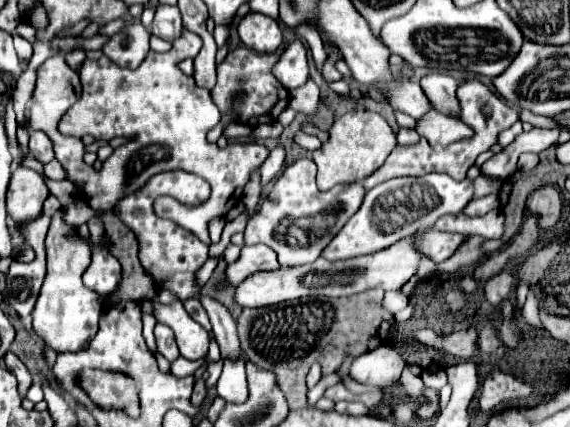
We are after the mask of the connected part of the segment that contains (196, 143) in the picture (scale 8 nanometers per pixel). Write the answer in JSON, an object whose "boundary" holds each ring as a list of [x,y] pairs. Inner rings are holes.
{"boundary":[[[185,29],[183,37],[173,41],[171,51],[149,55],[135,71],[117,67],[109,57],[85,59],[79,73],[83,83],[81,99],[79,75],[65,63],[63,55],[51,57],[37,67],[37,83],[33,97],[29,101],[31,119],[29,125],[33,131],[43,131],[51,139],[55,157],[67,173],[65,179],[75,183],[83,191],[89,191],[89,205],[99,213],[113,211],[113,207],[123,197],[141,189],[155,173],[181,169],[203,177],[211,185],[211,195],[207,201],[191,207],[171,197],[159,197],[155,201],[155,213],[163,219],[171,219],[177,225],[187,227],[203,243],[211,245],[209,221],[215,217],[225,217],[231,207],[241,199],[243,187],[249,183],[251,173],[263,165],[269,151],[259,143],[237,141],[229,143],[229,147],[225,149],[219,149],[217,145],[205,139],[213,125],[219,121],[219,109],[215,109],[211,93],[207,89],[201,89],[201,93],[197,95],[195,83],[189,83],[193,79],[181,73],[177,67],[177,63],[183,61],[185,57],[195,57],[199,49],[201,37]],[[57,123],[59,131],[69,137],[63,137],[57,131]],[[83,135],[91,135],[95,139],[126,137],[129,141],[127,145],[117,147],[113,155],[105,161],[105,167],[97,171],[83,161],[85,154],[85,145],[81,140]],[[237,189],[239,197],[233,197]]]}

